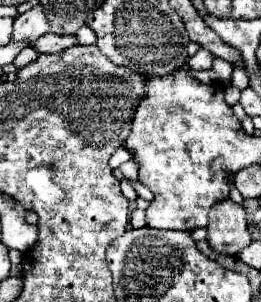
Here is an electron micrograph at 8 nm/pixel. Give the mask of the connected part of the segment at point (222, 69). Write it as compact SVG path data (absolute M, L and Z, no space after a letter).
M214 59L212 71L216 73L216 77L218 77L220 81L226 81L226 79L232 77L232 65L230 65L230 63L224 63L222 59Z

